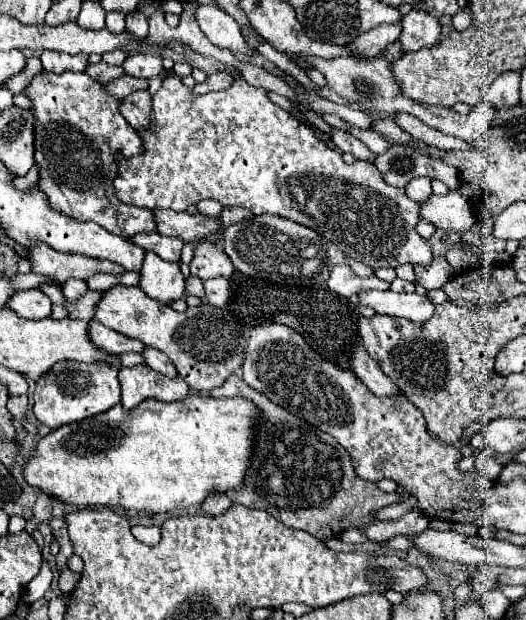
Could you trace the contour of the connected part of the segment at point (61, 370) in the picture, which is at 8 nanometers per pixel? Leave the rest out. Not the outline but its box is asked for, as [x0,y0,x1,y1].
[32,360,120,430]

